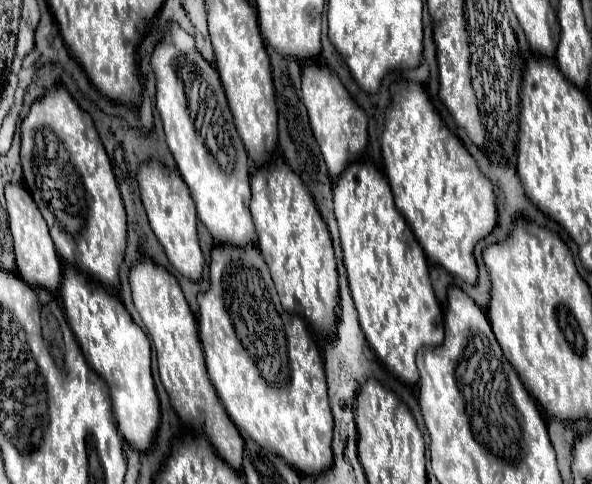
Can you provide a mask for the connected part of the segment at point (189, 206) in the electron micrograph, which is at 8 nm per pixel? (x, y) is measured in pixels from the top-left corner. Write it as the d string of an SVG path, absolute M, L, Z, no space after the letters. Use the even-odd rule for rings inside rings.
M157 161L143 163L139 169L139 187L141 187L141 201L145 205L149 225L159 239L167 259L171 265L187 279L199 281L203 275L203 251L199 247L197 239L197 213L195 213L195 203L189 195L189 189L185 181L179 177L177 171L171 171L163 167Z

